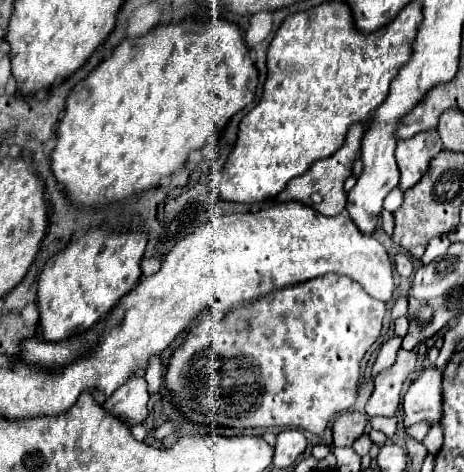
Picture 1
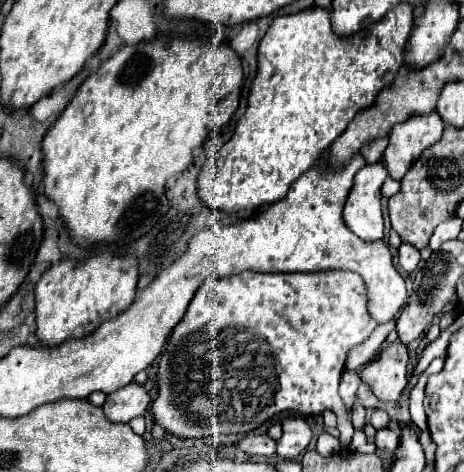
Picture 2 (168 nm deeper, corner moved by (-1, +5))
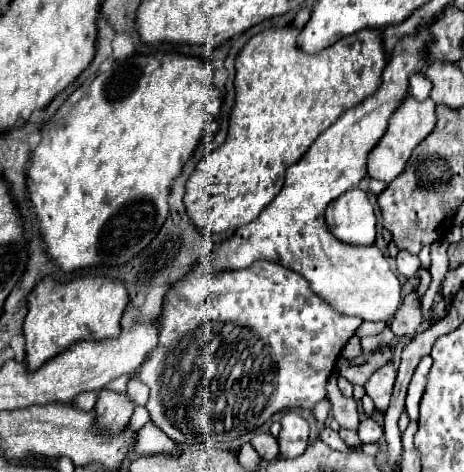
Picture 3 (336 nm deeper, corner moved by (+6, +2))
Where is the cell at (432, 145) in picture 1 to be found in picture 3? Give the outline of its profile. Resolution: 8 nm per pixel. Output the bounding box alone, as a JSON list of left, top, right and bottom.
[368,98,436,182]

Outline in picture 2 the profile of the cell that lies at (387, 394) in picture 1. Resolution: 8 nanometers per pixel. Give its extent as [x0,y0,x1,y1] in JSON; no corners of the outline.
[361,341,407,401]

